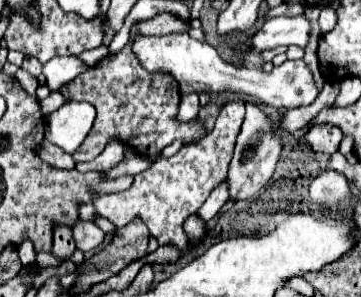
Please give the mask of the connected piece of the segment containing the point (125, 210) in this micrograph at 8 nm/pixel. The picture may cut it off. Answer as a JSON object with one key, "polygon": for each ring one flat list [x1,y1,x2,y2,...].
{"polygon":[[229,100,219,110,215,128,195,143,185,144,171,158,159,158,145,172,135,176,135,182,125,192,115,194,95,194,93,206,99,216,111,220,117,228,127,226,133,218,141,218,149,228,149,236,157,240,159,246,175,246,185,250,189,244,183,222,197,212,197,208,207,200,213,188,217,188,227,178,227,168,233,158,235,140,241,128,241,114,245,112,243,100]]}

